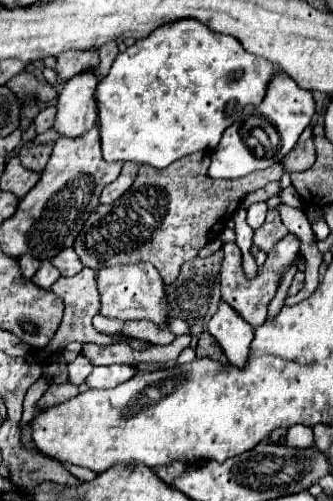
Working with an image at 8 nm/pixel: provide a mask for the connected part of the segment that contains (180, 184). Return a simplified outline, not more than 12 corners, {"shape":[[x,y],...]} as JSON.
{"shape":[[207,151],[142,165],[98,205],[84,267],[150,261],[164,285],[248,193],[284,175],[207,175]]}

